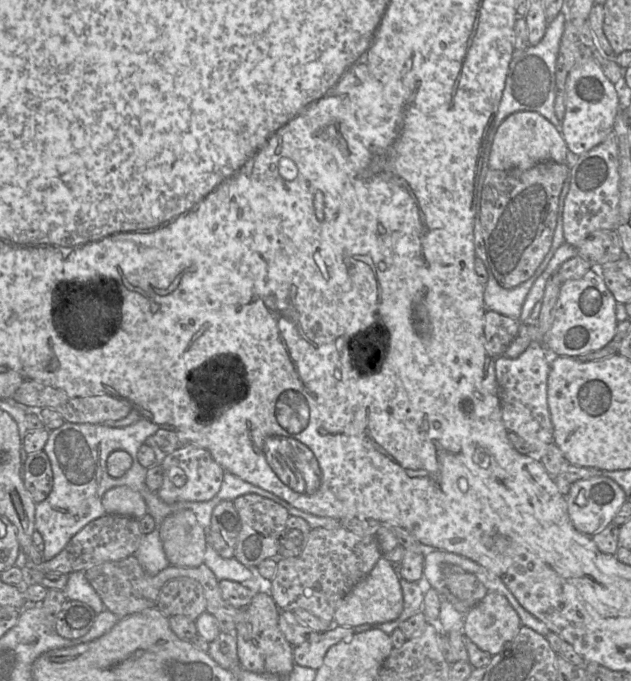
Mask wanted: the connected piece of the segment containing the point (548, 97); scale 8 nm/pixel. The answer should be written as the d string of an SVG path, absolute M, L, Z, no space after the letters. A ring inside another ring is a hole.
M560 12L548 24L543 38L537 45L528 46L523 50L514 50L503 94L488 132L496 129L509 115L521 111L538 112L561 131L562 122L555 113L554 105L556 99L556 65L565 23L565 14Z

